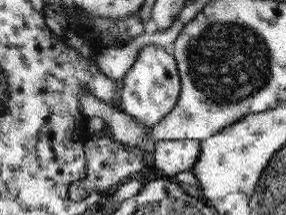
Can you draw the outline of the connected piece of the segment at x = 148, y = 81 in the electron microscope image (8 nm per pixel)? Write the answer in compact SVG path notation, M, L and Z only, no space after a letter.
M142 45L136 55L136 62L128 69L121 82L121 112L128 114L136 123L148 128L154 127L175 109L179 95L182 93L182 79L179 77L178 63L174 55L166 52L160 45Z

